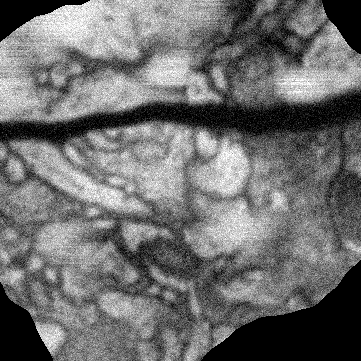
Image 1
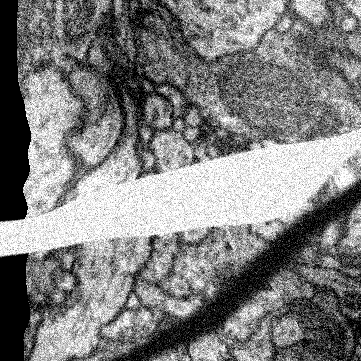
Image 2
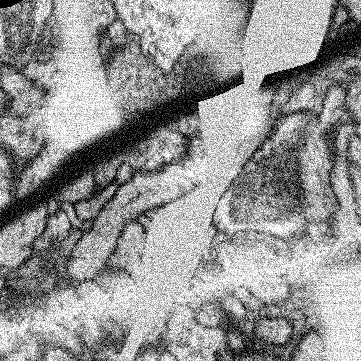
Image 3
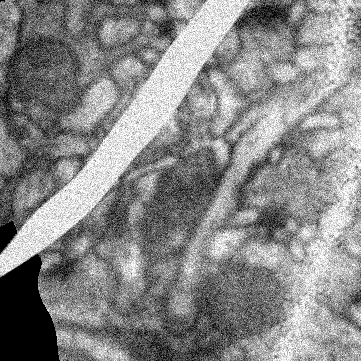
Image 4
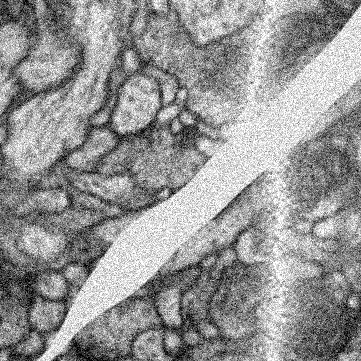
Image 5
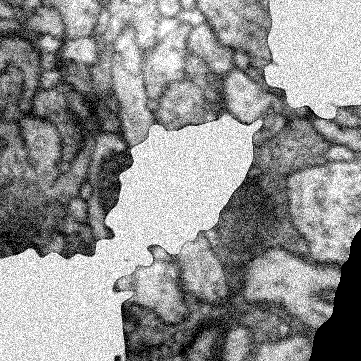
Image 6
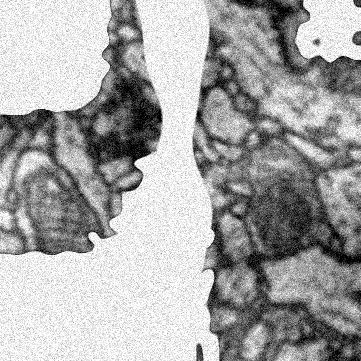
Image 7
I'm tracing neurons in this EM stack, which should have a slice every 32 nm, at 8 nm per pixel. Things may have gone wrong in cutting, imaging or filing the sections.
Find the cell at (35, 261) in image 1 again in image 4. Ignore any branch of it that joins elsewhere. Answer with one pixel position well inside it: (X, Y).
(161, 42)

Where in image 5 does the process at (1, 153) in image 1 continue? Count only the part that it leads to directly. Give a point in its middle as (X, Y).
(48, 285)

